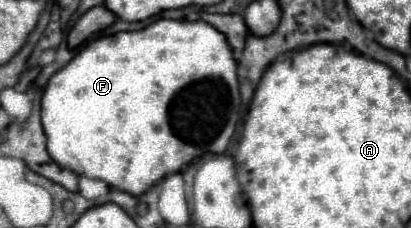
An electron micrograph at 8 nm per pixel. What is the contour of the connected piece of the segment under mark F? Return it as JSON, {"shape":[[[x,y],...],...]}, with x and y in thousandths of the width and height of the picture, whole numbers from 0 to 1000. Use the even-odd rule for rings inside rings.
{"shape":[[[384,83],[350,127],[258,154],[258,162],[229,171],[214,197],[204,197],[161,294],[151,294],[146,311],[136,311],[122,338],[122,355],[102,408],[102,504],[97,513],[102,513],[102,557],[107,557],[107,583],[117,610],[112,654],[146,732],[170,741],[190,768],[209,768],[219,785],[258,794],[268,820],[336,864],[336,855],[355,846],[370,811],[380,811],[389,785],[433,759],[448,724],[467,715],[472,697],[482,697],[501,671],[526,671],[526,680],[545,671],[560,627],[560,601],[574,566],[574,539],[579,539],[579,478],[584,478],[584,399],[579,399],[579,346],[574,346],[574,268],[564,250],[560,197],[550,197],[550,162],[540,162],[540,145],[530,145],[516,110],[506,110],[496,92]]]}

